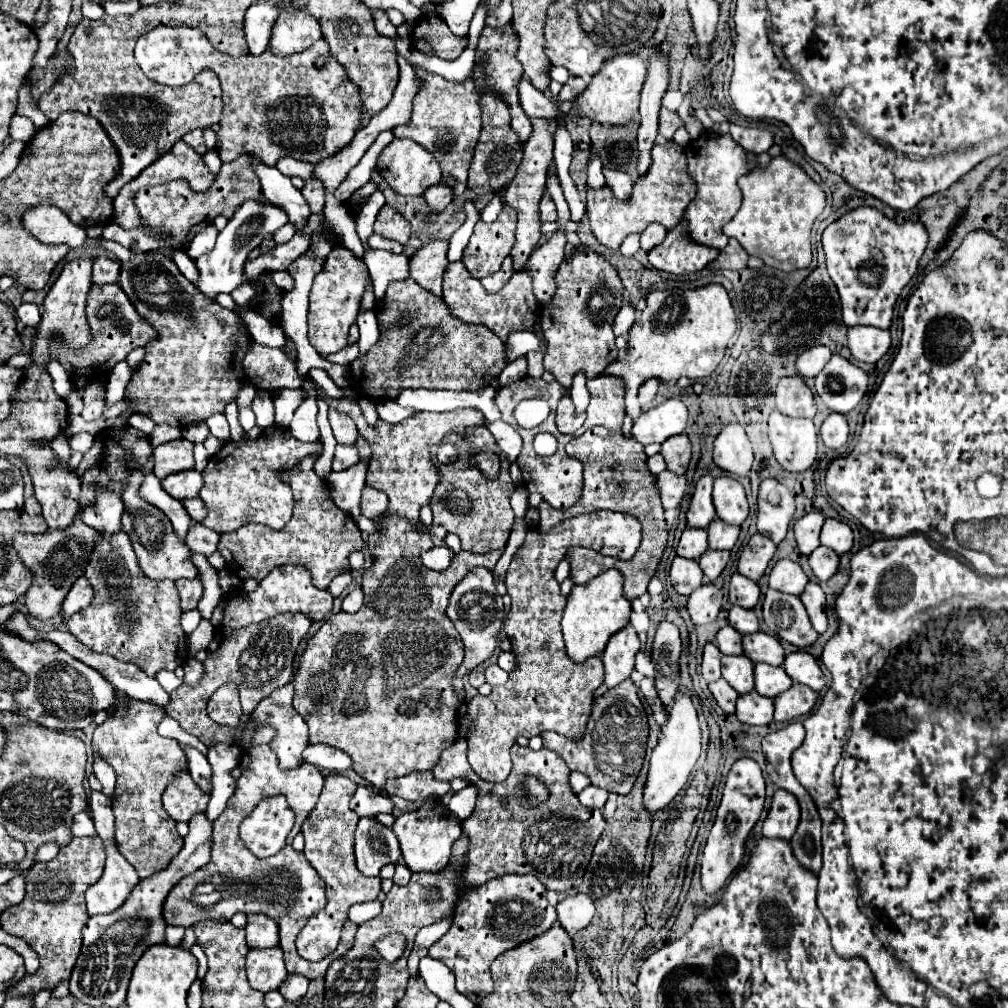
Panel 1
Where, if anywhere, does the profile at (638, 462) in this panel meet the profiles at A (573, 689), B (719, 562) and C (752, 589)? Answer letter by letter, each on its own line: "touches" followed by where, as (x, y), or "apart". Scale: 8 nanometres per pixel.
A: touches (610, 555)
B: apart
C: apart

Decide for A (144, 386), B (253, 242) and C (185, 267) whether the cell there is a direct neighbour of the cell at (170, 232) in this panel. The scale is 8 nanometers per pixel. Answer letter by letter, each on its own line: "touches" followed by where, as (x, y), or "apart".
A: touches (147, 251)
B: touches (243, 202)
C: touches (177, 249)

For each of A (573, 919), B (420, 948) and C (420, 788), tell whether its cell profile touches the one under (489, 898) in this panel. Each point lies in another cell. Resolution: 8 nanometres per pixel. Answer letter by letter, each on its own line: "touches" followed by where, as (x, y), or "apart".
A: touches (556, 914)
B: touches (441, 936)
C: apart

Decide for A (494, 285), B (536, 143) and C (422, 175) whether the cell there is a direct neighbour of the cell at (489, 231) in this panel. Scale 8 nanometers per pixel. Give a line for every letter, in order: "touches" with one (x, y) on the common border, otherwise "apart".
A: touches (498, 269)
B: touches (516, 225)
C: apart

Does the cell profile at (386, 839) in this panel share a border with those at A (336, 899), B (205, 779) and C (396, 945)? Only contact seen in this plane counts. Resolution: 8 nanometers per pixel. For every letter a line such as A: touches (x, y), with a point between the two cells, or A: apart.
A: touches (354, 854)
B: apart
C: apart

